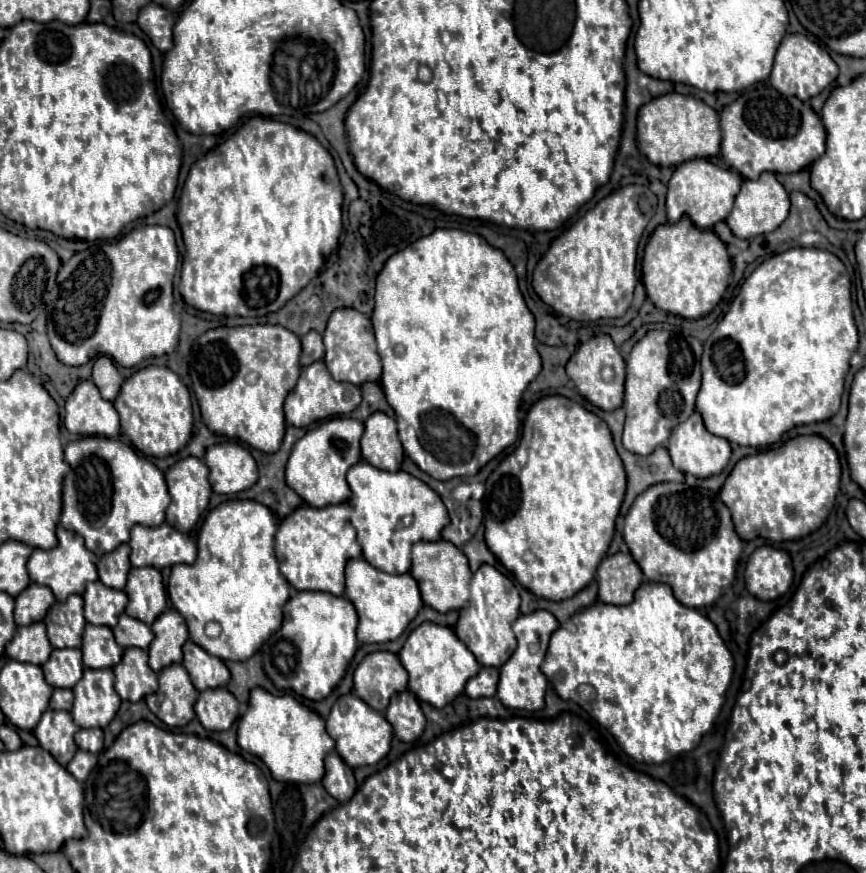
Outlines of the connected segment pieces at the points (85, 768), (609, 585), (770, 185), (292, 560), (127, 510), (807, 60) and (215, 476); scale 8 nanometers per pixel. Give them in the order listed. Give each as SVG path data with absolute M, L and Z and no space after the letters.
M79 750L79 752L73 756L73 760L67 764L67 770L69 770L79 782L83 782L83 780L89 776L91 768L95 766L95 760L97 760L95 754Z
M627 552L605 556L597 570L599 600L605 604L629 604L635 588L643 580L643 572L635 558Z
M763 172L763 176L759 176L757 180L743 180L741 192L735 198L735 206L725 222L729 224L731 232L737 238L753 238L765 232L773 232L787 220L787 216L789 216L787 190L777 182L773 172Z
M349 500L323 508L301 504L297 510L285 516L277 528L275 552L279 568L295 590L317 590L341 596L345 590L345 564L349 558L363 557L363 536L365 528Z
M81 436L67 444L65 460L69 462L71 470L63 480L61 526L81 534L85 540L85 546L95 556L103 556L115 550L119 544L127 542L129 530L133 528L133 524L159 526L165 522L165 510L171 498L167 496L167 484L163 480L163 472L153 462L149 462L143 454L139 454L133 446L127 446L117 438Z
M787 34L775 54L775 64L771 70L771 86L783 92L785 96L797 96L799 100L807 100L817 96L823 88L827 88L839 74L833 58L815 42L811 42L803 34Z
M235 442L209 446L205 464L211 470L209 482L217 494L235 494L257 482L257 464L253 456Z

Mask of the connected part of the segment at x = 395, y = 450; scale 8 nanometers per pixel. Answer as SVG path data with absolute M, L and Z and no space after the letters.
M375 412L365 420L361 438L361 456L381 470L399 470L403 460L403 446L397 436L397 424L383 412Z

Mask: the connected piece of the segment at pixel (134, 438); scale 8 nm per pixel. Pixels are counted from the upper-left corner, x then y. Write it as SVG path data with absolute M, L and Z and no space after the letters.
M147 366L137 370L121 386L113 402L121 418L121 430L145 454L167 456L181 450L191 438L193 412L191 394L179 376L167 366Z

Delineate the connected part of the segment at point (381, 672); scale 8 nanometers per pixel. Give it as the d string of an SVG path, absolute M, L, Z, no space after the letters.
M379 650L361 660L355 668L353 682L353 692L357 692L361 700L367 700L367 704L379 712L385 712L389 698L395 692L407 690L407 670L397 654Z

